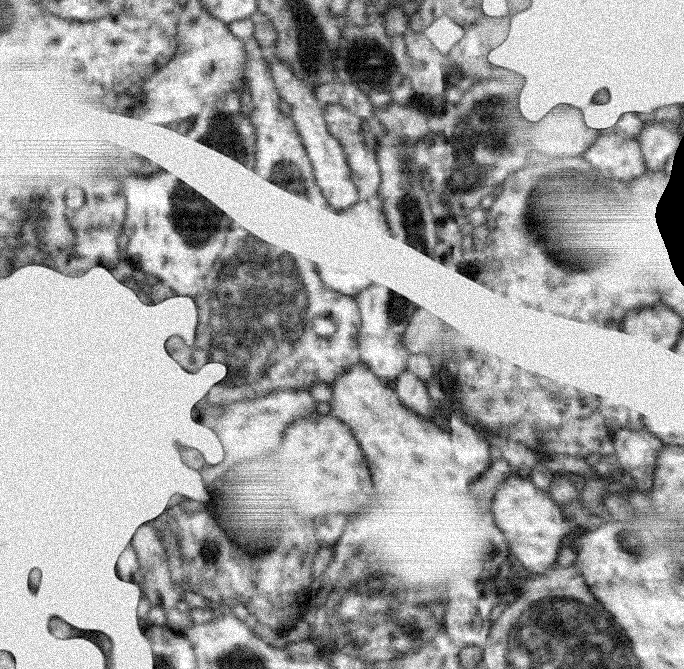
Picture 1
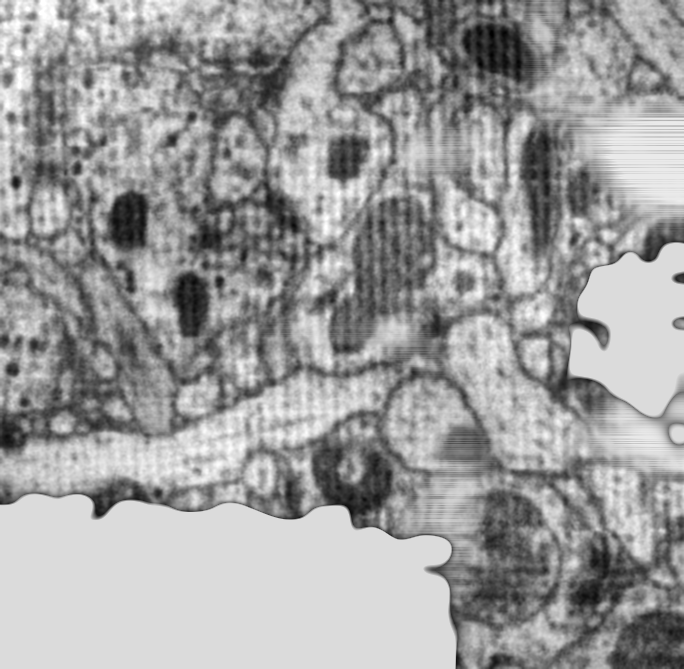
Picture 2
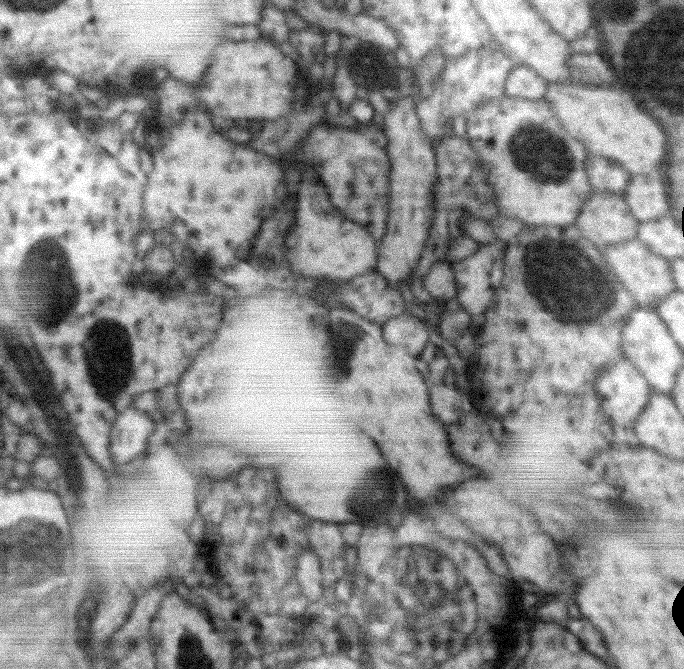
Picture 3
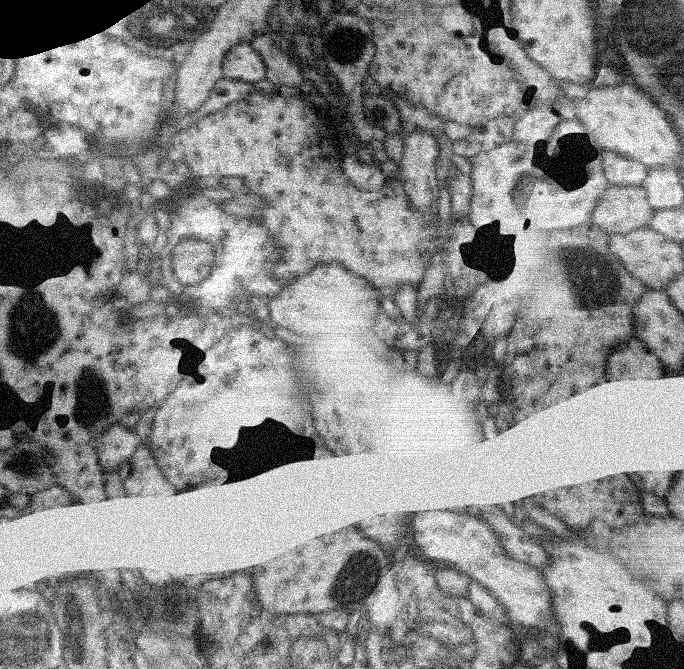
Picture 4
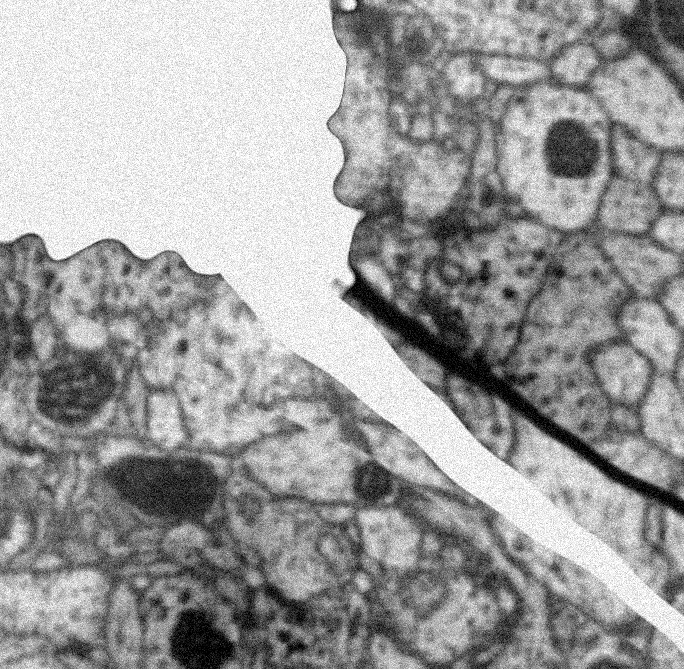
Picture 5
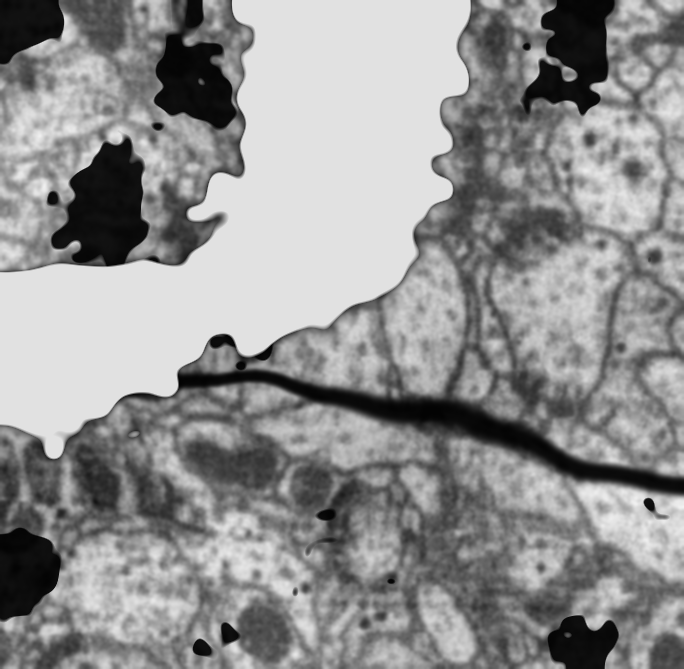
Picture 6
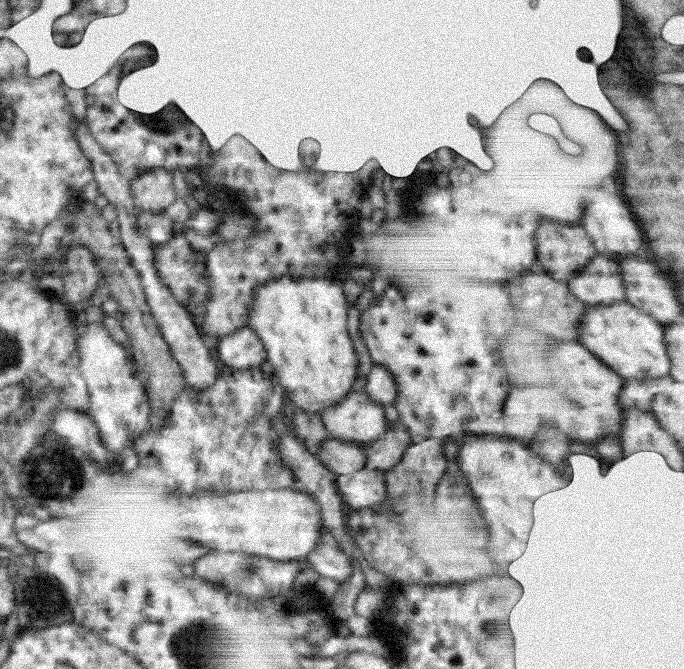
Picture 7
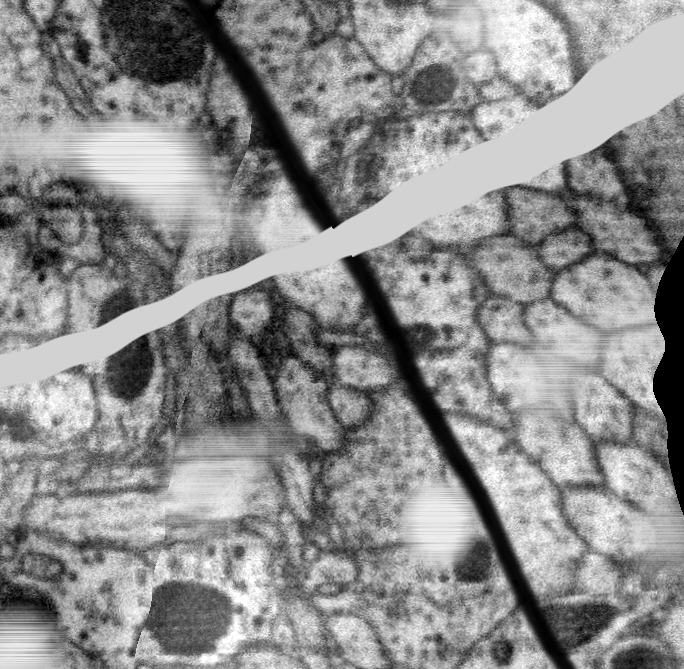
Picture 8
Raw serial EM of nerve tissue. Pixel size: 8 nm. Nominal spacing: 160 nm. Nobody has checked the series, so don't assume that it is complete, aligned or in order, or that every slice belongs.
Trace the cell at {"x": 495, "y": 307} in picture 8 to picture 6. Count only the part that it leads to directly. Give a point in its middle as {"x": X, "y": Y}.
{"x": 644, "y": 312}

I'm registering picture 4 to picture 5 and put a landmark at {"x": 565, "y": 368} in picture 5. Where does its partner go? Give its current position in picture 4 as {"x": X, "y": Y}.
{"x": 562, "y": 368}

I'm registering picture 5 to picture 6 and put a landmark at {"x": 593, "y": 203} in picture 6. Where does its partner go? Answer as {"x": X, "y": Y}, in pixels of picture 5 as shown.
{"x": 517, "y": 190}

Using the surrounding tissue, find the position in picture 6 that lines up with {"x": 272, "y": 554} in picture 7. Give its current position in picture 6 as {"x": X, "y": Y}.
{"x": 336, "y": 470}

